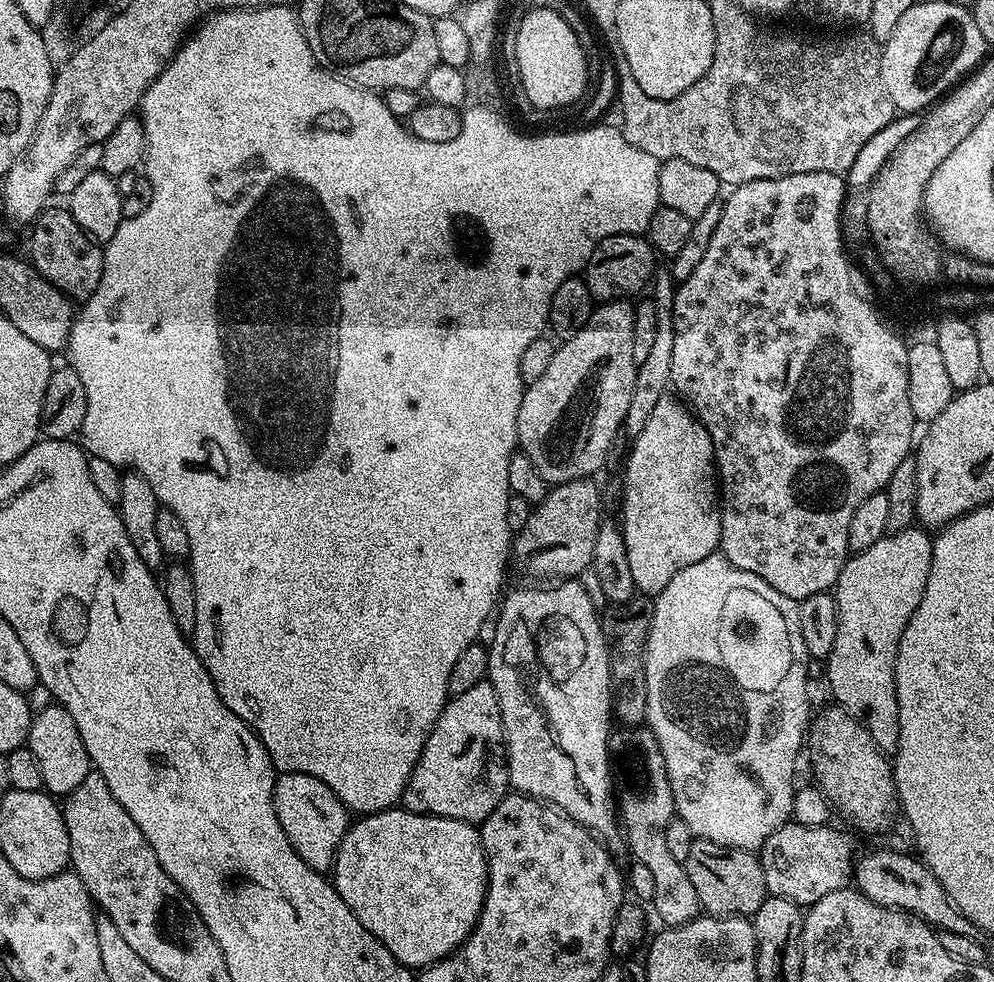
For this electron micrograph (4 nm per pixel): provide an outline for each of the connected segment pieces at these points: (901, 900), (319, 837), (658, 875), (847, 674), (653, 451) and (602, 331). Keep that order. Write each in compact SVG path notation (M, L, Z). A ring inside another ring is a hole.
M888 848L882 849L881 852L866 853L854 864L855 887L874 902L884 904L887 908L913 913L933 926L941 924L939 927L945 932L976 936L976 925L964 917L959 908L953 906L942 882L938 882L938 878L923 860L912 856L907 856L904 852L891 852Z
M301 772L277 775L272 791L278 822L294 850L315 872L327 873L333 867L336 851L350 827L350 813L343 802L318 778Z
M624 726L619 729L621 732L613 731L608 741L610 753L610 764L614 769L614 792L618 797L618 819L622 825L623 839L628 839L628 848L632 851L632 860L635 863L646 866L650 869L650 875L654 877L654 898L651 900L651 907L656 907L660 915L661 925L669 928L676 928L701 915L702 909L700 899L690 878L686 874L681 857L672 853L668 845L668 836L664 831L668 823L676 816L676 795L672 792L672 779L666 770L666 758L662 754L662 746L658 738L647 726Z
M919 527L886 534L874 546L849 555L834 585L838 638L830 650L828 684L837 705L863 724L884 753L895 753L900 737L896 655L902 634L922 602L930 578L933 537Z
M665 394L658 398L642 434L631 441L626 456L627 468L622 519L626 562L630 562L630 574L634 578L637 593L645 592L649 598L655 598L662 590L666 590L666 586L670 586L670 578L674 578L678 570L686 570L686 566L702 562L702 558L713 555L719 549L721 505L718 503L716 451L710 434L690 411L687 403L675 395Z
M627 299L609 300L601 303L593 311L588 323L582 328L577 328L565 339L568 341L564 345L561 343L557 347L554 359L550 361L549 368L542 373L542 378L538 378L538 382L525 387L522 406L518 410L518 426L516 427L518 448L523 455L530 458L530 462L534 462L538 474L542 474L542 478L547 480L549 485L568 483L571 480L582 480L591 477L594 474L591 472L598 471L600 467L603 469L608 459L608 451L612 449L612 443L621 435L626 410L630 410L630 398L634 394L634 378L636 377L636 363L634 362L634 318L636 317L636 310L630 304L628 308L628 304Z

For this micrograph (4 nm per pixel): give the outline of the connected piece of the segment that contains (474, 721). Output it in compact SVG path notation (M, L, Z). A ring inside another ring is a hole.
M491 682L470 686L466 694L452 696L445 704L404 787L403 807L430 816L483 822L509 788L498 694Z

